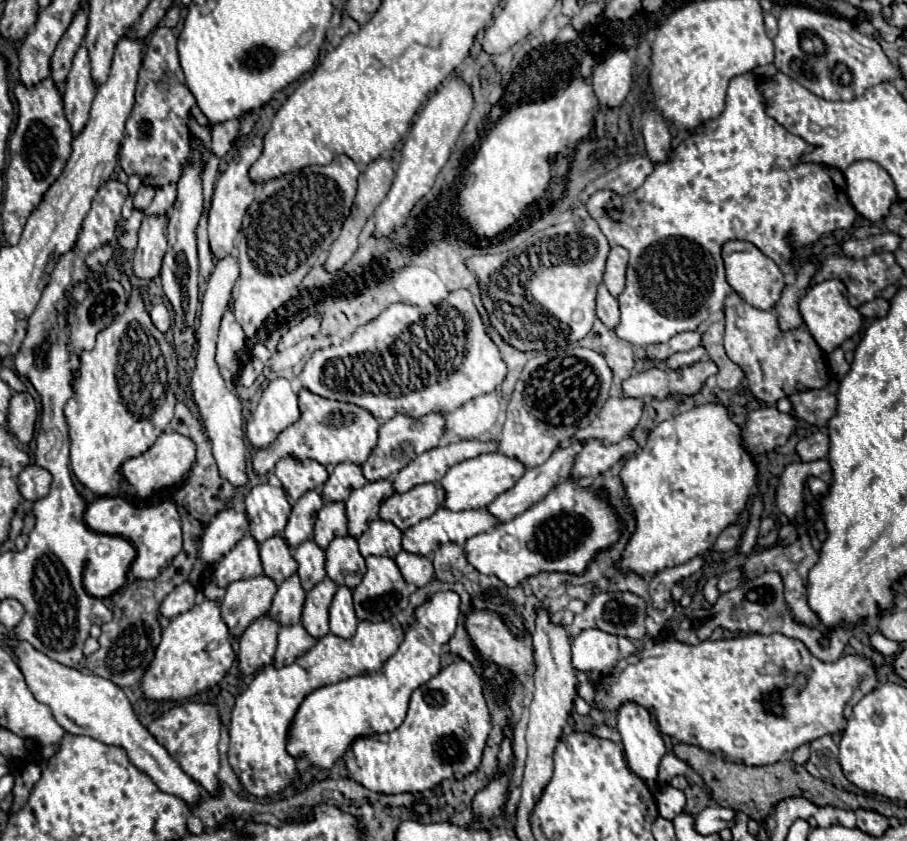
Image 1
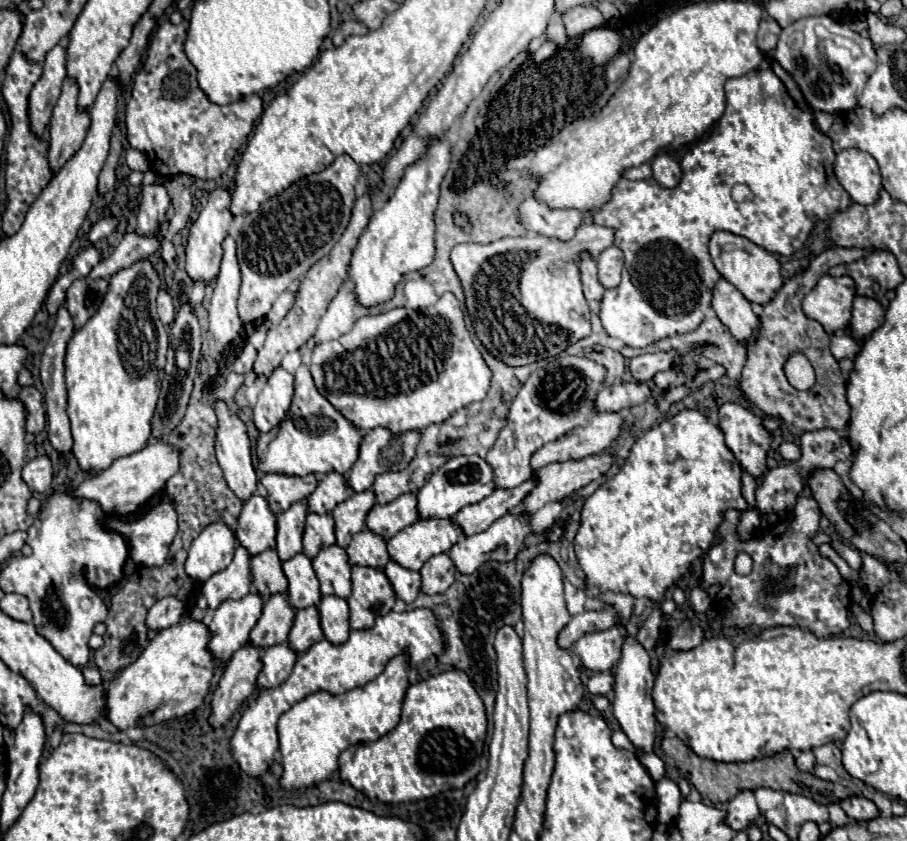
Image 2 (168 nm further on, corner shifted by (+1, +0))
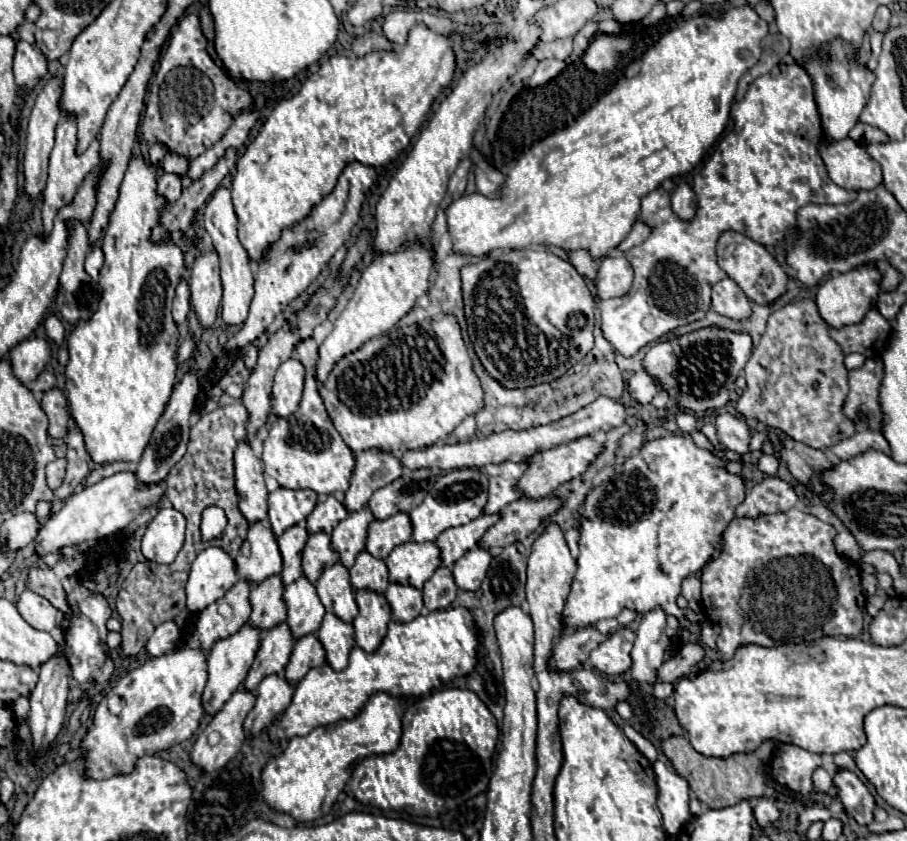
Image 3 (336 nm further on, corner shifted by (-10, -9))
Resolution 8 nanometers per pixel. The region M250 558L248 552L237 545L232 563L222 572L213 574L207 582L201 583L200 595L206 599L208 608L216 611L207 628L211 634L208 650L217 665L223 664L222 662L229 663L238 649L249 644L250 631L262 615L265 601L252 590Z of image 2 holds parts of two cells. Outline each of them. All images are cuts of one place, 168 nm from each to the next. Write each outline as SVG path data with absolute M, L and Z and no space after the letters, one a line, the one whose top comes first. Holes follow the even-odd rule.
M237 545L232 563L222 572L213 574L207 582L201 583L202 592L200 592L200 595L204 596L210 610L215 611L226 600L240 600L253 589L250 577L250 558L248 552L240 545Z
M251 590L244 598L240 600L226 600L215 610L212 622L207 628L210 629L211 634L208 650L217 665L223 664L222 662L229 663L238 649L245 646L245 644L249 644L250 631L260 619L264 603L264 599Z

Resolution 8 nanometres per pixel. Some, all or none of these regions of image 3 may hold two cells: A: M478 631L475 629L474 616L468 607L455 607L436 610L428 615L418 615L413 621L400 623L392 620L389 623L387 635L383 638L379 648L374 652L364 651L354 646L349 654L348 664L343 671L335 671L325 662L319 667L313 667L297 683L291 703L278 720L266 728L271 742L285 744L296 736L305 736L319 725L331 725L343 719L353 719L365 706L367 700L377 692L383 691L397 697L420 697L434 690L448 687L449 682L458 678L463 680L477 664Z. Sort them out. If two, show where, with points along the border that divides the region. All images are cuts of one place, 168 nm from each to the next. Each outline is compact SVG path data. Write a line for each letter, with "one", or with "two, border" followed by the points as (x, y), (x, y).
A: one

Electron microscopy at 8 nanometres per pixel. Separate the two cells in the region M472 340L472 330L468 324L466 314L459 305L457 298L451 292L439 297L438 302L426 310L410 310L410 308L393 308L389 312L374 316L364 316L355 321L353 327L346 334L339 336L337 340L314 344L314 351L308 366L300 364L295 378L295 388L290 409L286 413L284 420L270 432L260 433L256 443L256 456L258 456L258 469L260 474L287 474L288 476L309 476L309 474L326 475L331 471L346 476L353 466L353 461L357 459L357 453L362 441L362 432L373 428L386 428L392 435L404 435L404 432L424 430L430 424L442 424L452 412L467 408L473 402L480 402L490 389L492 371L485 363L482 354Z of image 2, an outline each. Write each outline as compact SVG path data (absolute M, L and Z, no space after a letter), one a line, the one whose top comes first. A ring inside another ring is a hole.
M447 292L439 297L434 306L430 306L426 310L410 310L410 308L398 307L383 314L364 316L357 319L349 332L342 334L337 340L314 344L314 351L311 355L312 360L310 360L308 367L318 392L358 431L365 432L381 427L388 429L388 431L392 432L392 435L404 435L404 432L424 430L430 424L442 424L452 412L456 412L460 408L467 408L473 402L484 400L488 389L490 389L492 371L488 368L482 354L474 343L472 330L470 330L464 310L459 305L457 298L451 292Z
M300 364L290 409L284 420L270 432L260 433L256 443L260 474L287 474L288 476L326 475L331 471L346 476L357 459L362 432L349 424L344 416L318 392L308 366Z

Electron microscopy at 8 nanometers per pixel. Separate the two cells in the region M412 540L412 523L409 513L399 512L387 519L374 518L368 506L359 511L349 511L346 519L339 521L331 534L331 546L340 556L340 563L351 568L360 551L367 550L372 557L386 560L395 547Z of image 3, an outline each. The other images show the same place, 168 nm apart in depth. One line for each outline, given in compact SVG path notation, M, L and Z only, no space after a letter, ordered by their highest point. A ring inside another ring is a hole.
M368 506L359 511L349 511L346 519L339 521L331 534L331 546L340 556L340 563L351 568L360 551L365 550L369 524L374 515Z
M399 512L387 519L377 519L369 524L365 550L372 557L386 560L395 547L412 540L412 523L409 513Z

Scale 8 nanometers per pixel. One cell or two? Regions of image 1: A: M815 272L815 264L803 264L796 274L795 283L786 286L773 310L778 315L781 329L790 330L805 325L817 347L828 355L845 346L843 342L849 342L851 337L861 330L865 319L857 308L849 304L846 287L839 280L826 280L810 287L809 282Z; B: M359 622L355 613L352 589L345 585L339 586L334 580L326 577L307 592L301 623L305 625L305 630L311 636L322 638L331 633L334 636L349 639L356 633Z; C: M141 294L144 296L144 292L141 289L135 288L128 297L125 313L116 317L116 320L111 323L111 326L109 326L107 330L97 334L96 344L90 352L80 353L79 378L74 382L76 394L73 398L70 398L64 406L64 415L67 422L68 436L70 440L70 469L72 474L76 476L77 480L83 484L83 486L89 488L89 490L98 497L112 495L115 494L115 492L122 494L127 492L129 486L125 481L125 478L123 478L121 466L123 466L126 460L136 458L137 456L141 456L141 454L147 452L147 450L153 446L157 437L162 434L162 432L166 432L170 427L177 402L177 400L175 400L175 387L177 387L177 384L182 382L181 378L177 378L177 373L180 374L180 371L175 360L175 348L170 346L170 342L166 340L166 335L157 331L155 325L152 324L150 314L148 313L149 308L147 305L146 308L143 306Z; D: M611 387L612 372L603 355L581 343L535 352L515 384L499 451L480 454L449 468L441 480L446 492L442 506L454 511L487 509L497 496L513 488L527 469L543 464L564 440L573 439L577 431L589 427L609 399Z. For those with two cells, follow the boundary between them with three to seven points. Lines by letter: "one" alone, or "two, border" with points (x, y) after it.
A: two, border (810, 287), (797, 303), (797, 309), (804, 324)
B: two, border (339, 586), (332, 597), (328, 610), (330, 632)
C: one
D: two, border (498, 452), (516, 457), (527, 468)

